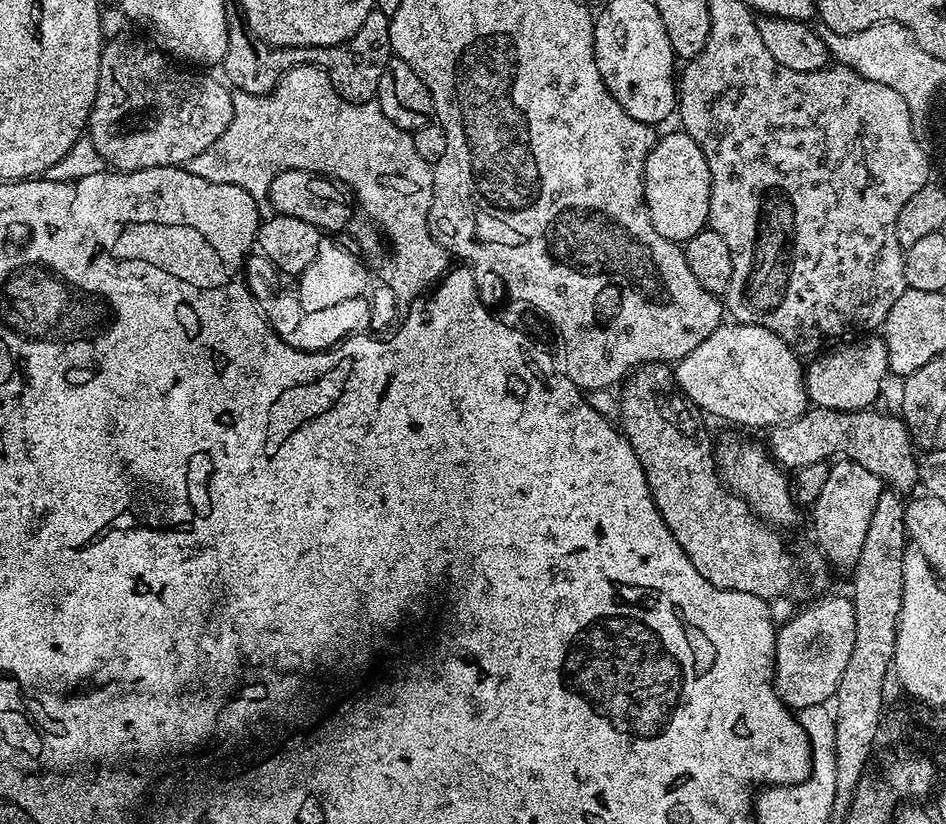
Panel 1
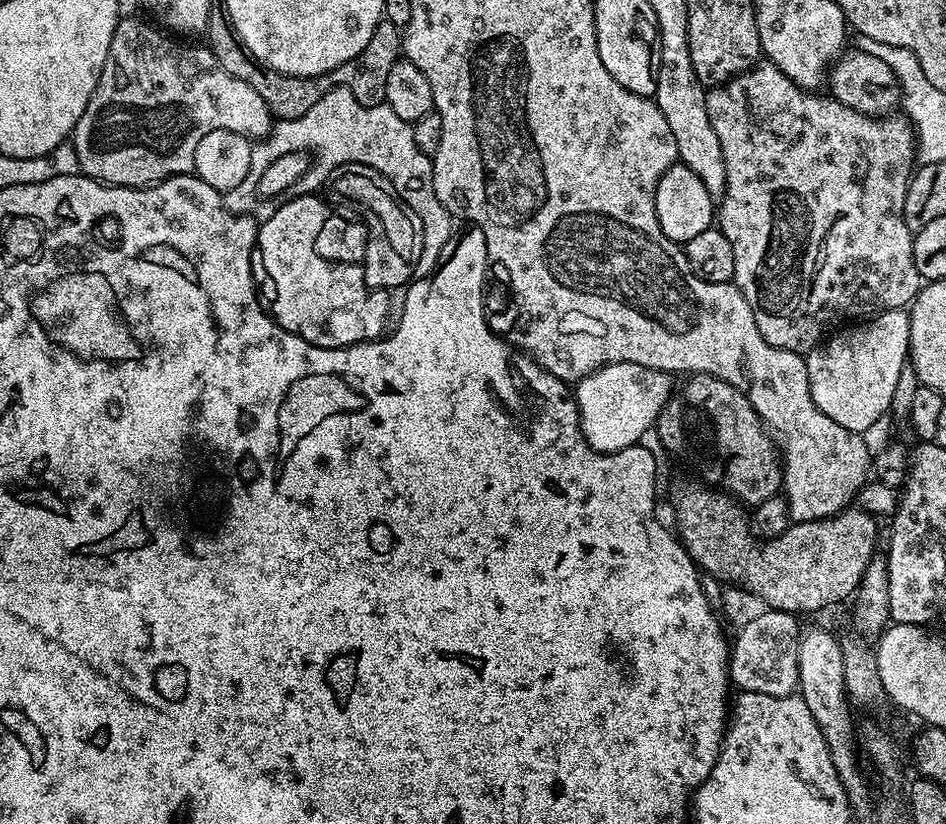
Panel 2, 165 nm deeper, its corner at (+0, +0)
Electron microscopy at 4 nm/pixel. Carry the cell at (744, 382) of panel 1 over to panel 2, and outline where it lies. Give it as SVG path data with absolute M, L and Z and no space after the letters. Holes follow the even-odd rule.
M634 362L607 364L575 381L574 395L580 411L580 429L596 452L617 452L638 445L646 430L654 427L660 412L674 394L673 377Z

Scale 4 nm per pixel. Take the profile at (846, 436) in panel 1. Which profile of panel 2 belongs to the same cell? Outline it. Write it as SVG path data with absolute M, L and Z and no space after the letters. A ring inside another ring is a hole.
M692 374L687 377L688 380L684 385L677 387L674 394L668 400L668 404L660 412L659 418L656 419L654 427L658 432L658 437L661 438L660 448L663 451L668 451L672 456L684 456L687 452L696 452L696 468L699 479L703 483L709 486L715 486L733 496L740 501L744 506L755 506L766 502L768 496L777 495L781 491L782 481L784 479L784 470L782 467L782 457L776 447L776 441L770 435L767 428L765 428L763 422L760 420L760 415L754 410L754 406L750 406L750 402L744 396L743 392L740 392L734 386L730 386L725 380L720 380L717 376L705 376L703 374Z

